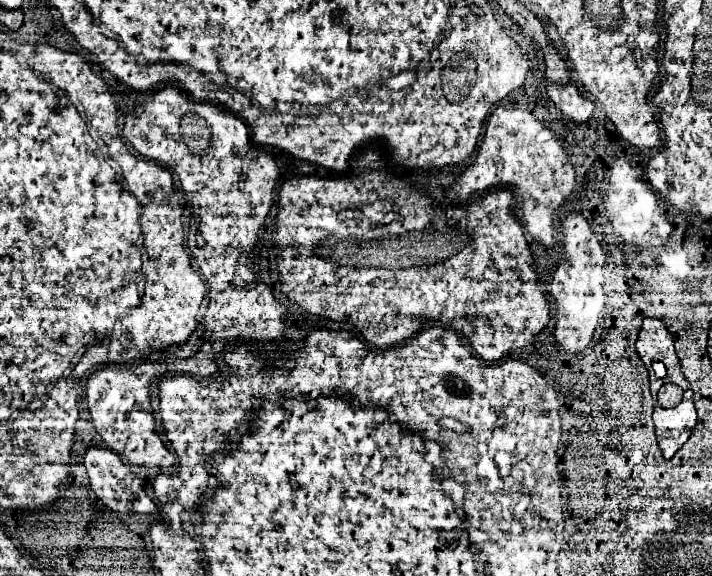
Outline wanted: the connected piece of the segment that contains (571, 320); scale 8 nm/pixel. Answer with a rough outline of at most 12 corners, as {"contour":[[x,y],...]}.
{"contour":[[580,213],[562,219],[556,341],[588,347],[606,307],[606,255]]}

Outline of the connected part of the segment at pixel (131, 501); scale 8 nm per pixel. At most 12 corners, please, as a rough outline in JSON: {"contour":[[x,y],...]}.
{"contour":[[90,447],[84,467],[116,513],[158,517],[140,479],[110,449]]}

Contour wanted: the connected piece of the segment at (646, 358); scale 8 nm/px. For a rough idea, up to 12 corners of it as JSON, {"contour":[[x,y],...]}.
{"contour":[[644,319],[636,351],[646,367],[664,361],[688,395],[672,335],[660,319]]}

